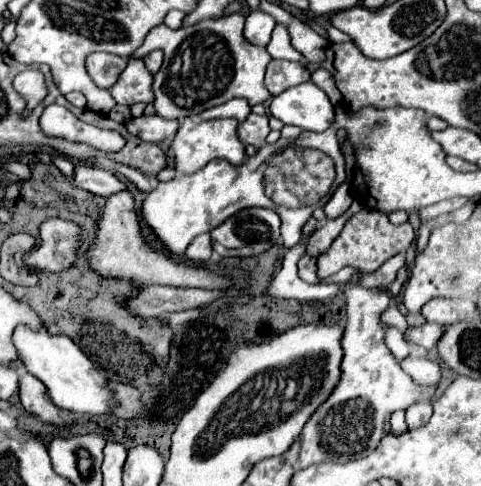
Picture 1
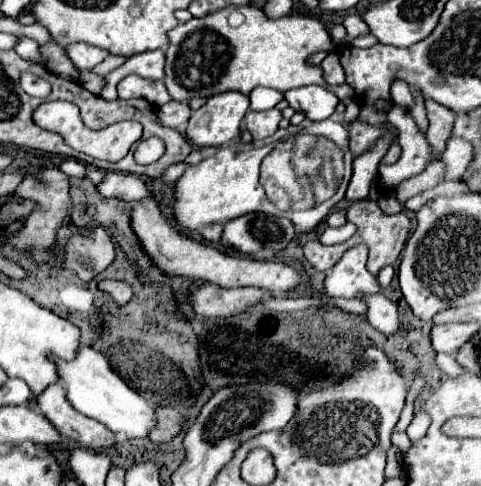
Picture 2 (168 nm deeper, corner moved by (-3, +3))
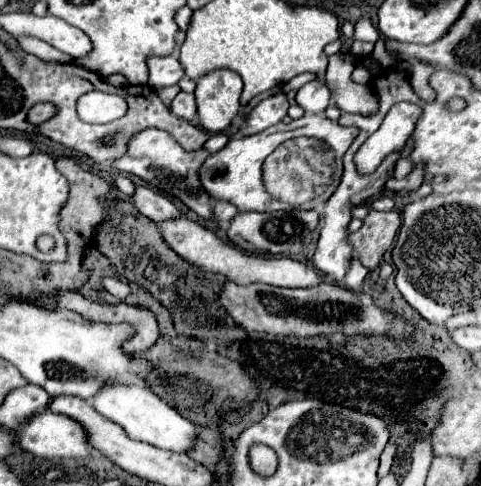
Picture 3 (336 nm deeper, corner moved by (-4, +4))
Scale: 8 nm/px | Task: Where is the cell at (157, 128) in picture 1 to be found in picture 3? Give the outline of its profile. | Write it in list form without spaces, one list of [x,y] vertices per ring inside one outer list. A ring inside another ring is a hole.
[[[179,93],[173,103],[171,103],[171,111],[173,115],[177,115],[179,119],[191,121],[193,119],[193,95],[191,93]]]

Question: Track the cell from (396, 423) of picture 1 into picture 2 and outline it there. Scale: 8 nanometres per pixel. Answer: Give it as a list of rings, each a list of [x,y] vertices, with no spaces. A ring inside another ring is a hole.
[[[393,431],[391,435],[392,445],[395,445],[401,452],[406,452],[412,445],[406,432]]]

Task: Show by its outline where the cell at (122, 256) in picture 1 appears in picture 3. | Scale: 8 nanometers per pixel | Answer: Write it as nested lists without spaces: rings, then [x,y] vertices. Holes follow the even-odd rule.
[[[177,217],[177,219],[167,219],[157,223],[163,239],[169,243],[169,247],[181,255],[185,261],[209,271],[209,273],[221,273],[229,281],[237,285],[251,285],[251,283],[267,283],[273,287],[315,287],[321,283],[319,273],[291,257],[265,257],[265,255],[253,255],[245,253],[237,247],[231,247],[223,243],[213,231],[205,229],[203,225],[187,219],[187,217]]]

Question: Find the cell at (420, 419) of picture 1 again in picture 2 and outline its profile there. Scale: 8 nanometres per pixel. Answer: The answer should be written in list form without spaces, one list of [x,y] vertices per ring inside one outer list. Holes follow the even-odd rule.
[[[424,410],[416,412],[416,414],[414,414],[414,420],[412,420],[412,424],[410,424],[410,426],[408,426],[408,430],[406,430],[406,432],[408,432],[408,438],[410,438],[412,442],[416,442],[416,440],[424,438],[424,434],[426,434],[428,426],[430,426],[428,414],[426,414]]]

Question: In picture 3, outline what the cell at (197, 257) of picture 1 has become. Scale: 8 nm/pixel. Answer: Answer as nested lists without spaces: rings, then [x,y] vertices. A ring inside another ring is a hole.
[[[217,203],[213,205],[213,217],[219,223],[221,229],[227,229],[227,223],[237,215],[237,209],[233,209],[233,205],[229,203]]]

